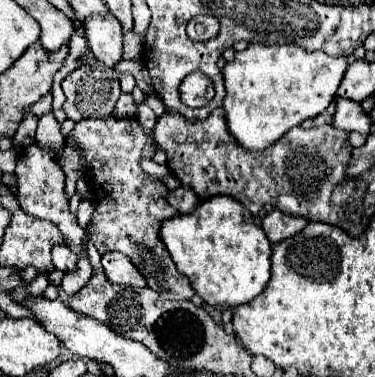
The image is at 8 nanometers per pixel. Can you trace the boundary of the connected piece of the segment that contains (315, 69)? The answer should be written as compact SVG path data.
M250 44L246 50L236 52L234 60L228 62L222 70L224 84L226 84L226 96L222 102L226 126L244 150L248 152L262 152L274 142L278 142L292 126L298 126L306 118L314 118L320 112L324 112L330 104L330 100L336 96L338 84L346 72L346 58L332 58L324 52L306 52L304 48L296 46L264 46L264 44Z

